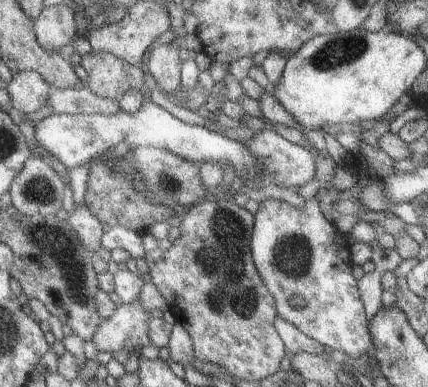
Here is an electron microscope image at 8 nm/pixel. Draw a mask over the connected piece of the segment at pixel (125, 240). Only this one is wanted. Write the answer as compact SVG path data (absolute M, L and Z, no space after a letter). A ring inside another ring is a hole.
M120 225L103 228L99 242L100 246L109 252L114 249L121 249L125 250L131 258L142 258L145 256L142 236Z

